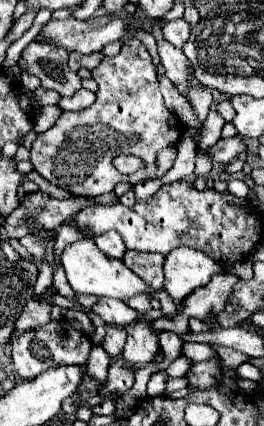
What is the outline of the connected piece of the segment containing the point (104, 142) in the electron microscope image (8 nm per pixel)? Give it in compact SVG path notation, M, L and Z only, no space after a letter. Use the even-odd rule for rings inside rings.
M124 41L116 57L104 57L92 71L92 79L98 83L96 101L88 109L64 113L52 129L38 135L30 149L30 161L46 181L84 197L110 193L122 181L136 185L152 177L156 173L156 153L174 145L184 129L176 115L164 107L158 73L142 41ZM122 153L140 157L144 167L136 173L120 175L112 159Z

